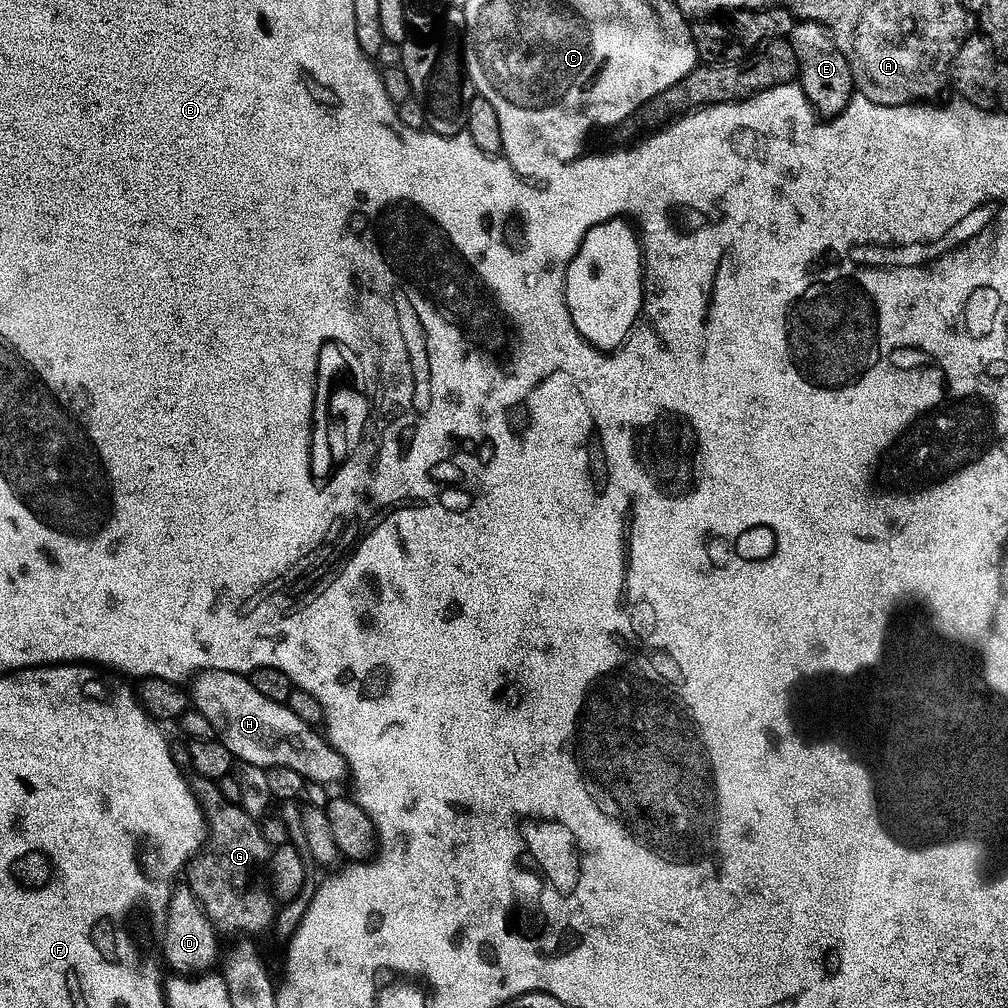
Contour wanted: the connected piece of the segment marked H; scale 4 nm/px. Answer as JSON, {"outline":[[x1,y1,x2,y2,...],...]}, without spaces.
{"outline":[[201,672,195,677,192,686,190,699,195,711,201,712,209,720,210,726,216,728,218,739,237,761,253,764,265,770,298,770,298,774,302,774,305,781,325,786,333,786,332,784,338,783,343,776,345,779,349,775,348,764,317,729,306,726,306,722,302,722,302,718,298,718,298,714,294,714,286,704,270,702,270,698,258,694,247,675,239,672]]}

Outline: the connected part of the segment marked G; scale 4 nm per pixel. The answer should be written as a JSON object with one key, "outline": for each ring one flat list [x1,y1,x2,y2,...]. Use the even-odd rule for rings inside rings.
{"outline":[[193,775,190,780,194,798,204,811,206,825,206,847,195,860,191,861,186,872,186,884,191,888,202,910,208,916,217,933,241,932,244,938,256,938,259,932,268,932,273,927,278,911,277,901,274,899,269,885,256,884,265,879,268,865,272,859,273,849,270,848,263,837,261,821,250,818,246,810,234,802,229,802,226,794,222,794,219,783,207,780,201,776]]}

